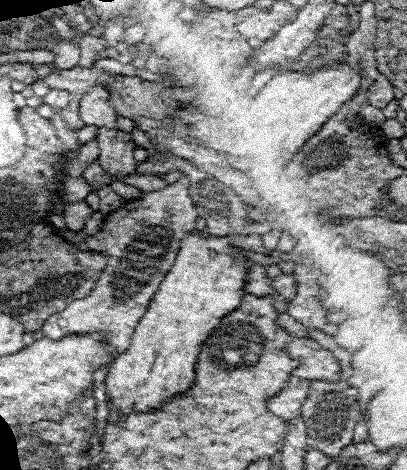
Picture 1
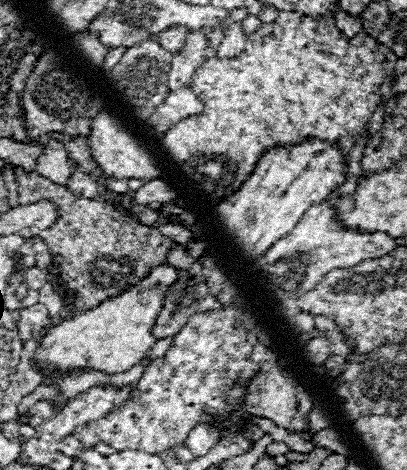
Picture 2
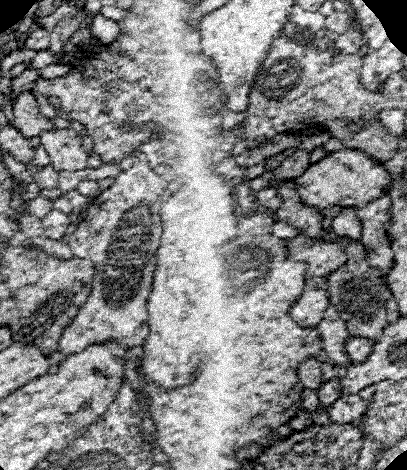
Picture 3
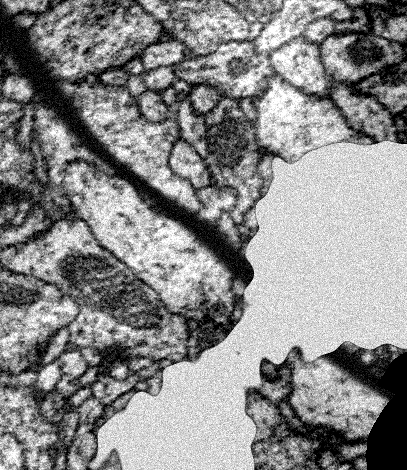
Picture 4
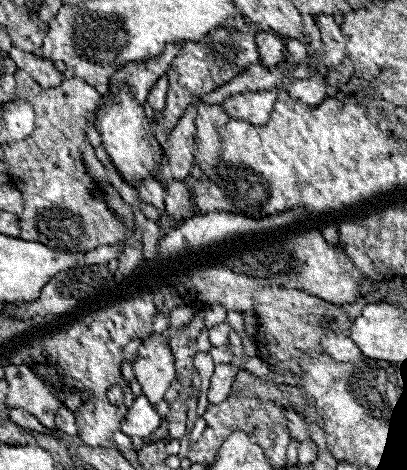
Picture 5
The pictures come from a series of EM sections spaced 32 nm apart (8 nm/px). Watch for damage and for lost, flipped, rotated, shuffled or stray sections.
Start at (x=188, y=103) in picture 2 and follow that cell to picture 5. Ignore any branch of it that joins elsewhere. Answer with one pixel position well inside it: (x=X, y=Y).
(x=256, y=109)

